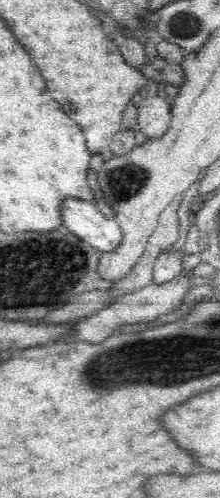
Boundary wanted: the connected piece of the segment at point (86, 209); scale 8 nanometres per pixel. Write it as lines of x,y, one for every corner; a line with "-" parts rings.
67,197
62,200
62,226
73,233
75,236
79,237
81,240
91,244
91,246
95,247
95,249
99,252
107,253
113,252
117,249
119,244
121,244
123,233
120,229
120,226
117,224
117,221
113,216
107,216
105,213
97,210
95,204
79,200
73,197

